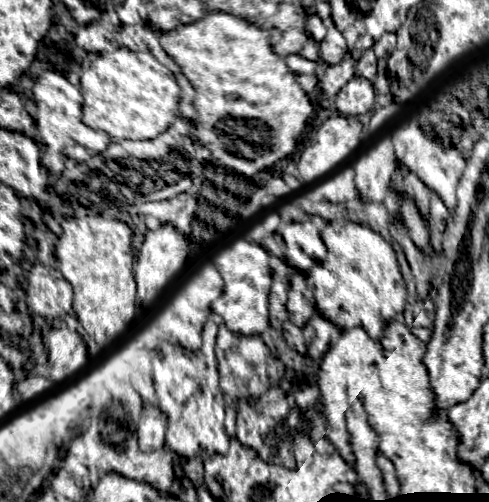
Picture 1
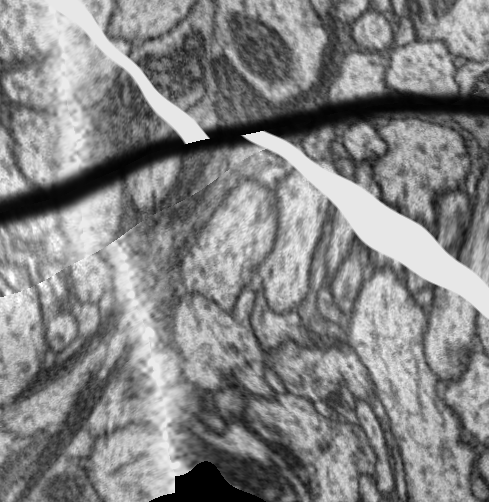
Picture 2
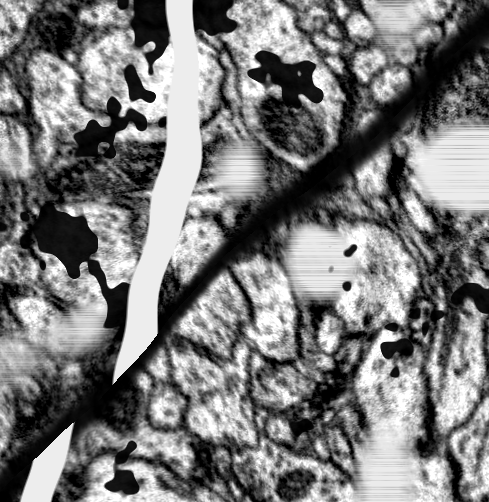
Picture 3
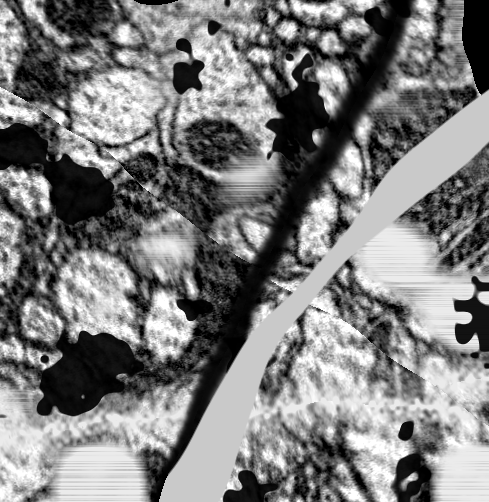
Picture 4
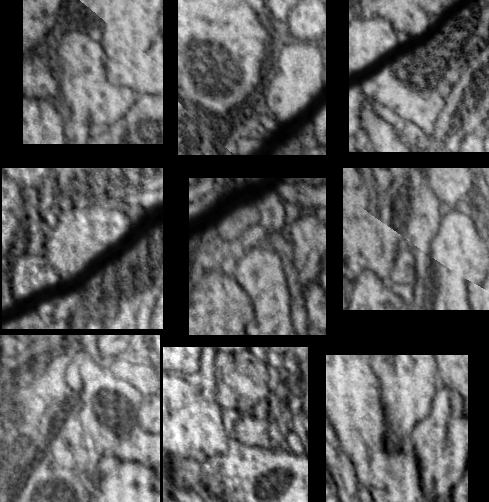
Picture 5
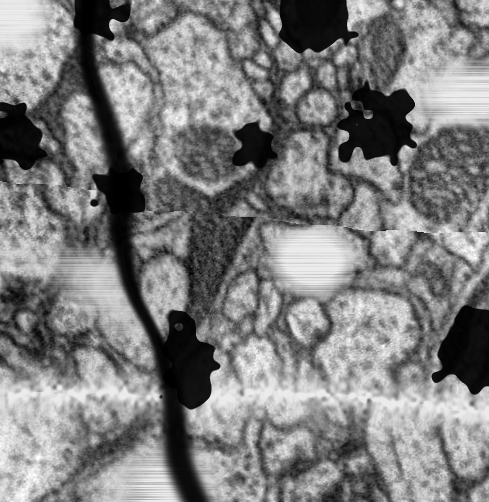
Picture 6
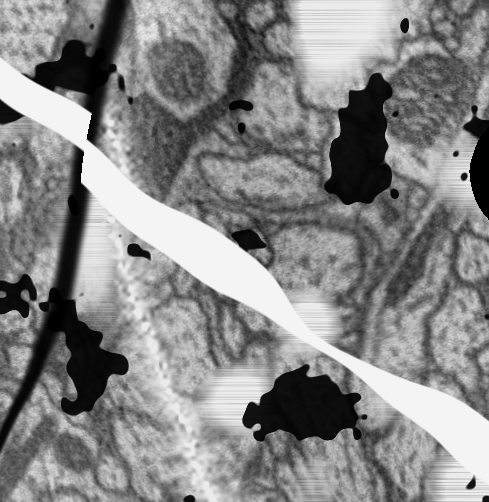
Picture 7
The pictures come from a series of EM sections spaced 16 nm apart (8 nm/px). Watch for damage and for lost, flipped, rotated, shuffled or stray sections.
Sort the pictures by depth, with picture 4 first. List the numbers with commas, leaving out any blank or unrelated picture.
4, 5, 3, 1, 6, 7, 2

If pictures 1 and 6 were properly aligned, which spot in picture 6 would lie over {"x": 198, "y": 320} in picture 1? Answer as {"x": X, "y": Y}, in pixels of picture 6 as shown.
{"x": 241, "y": 417}

